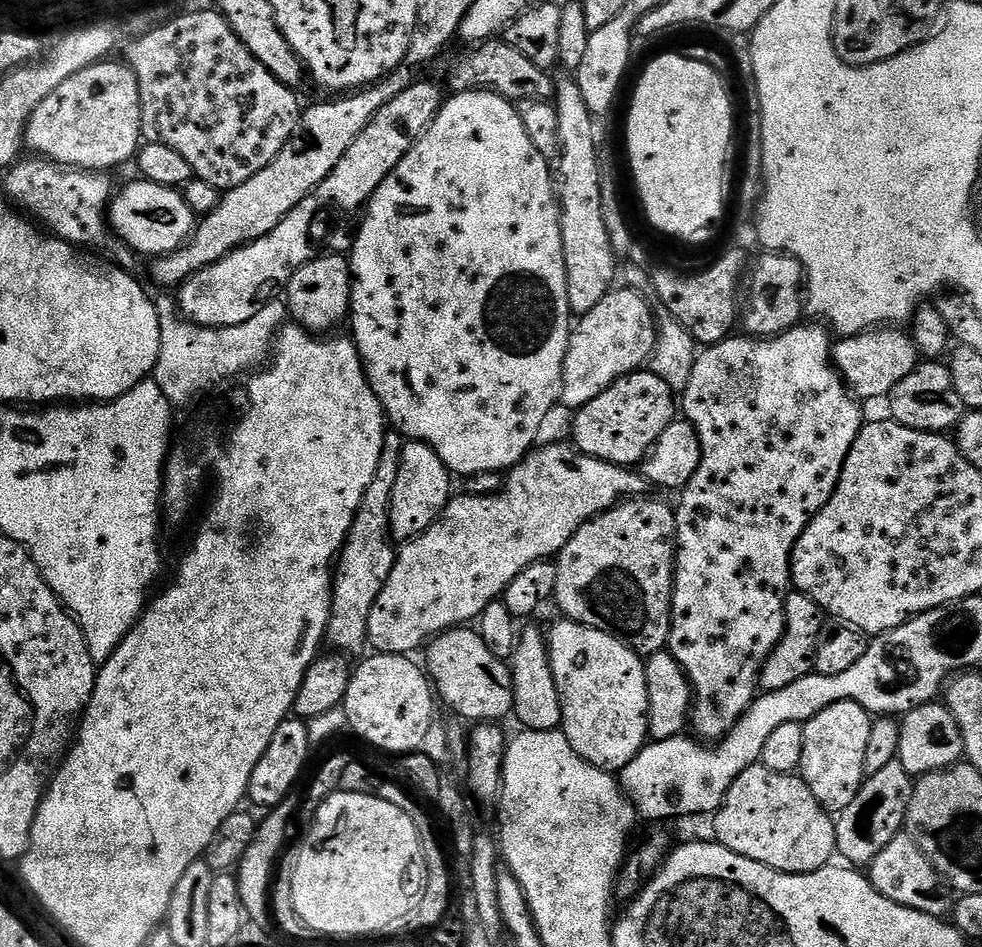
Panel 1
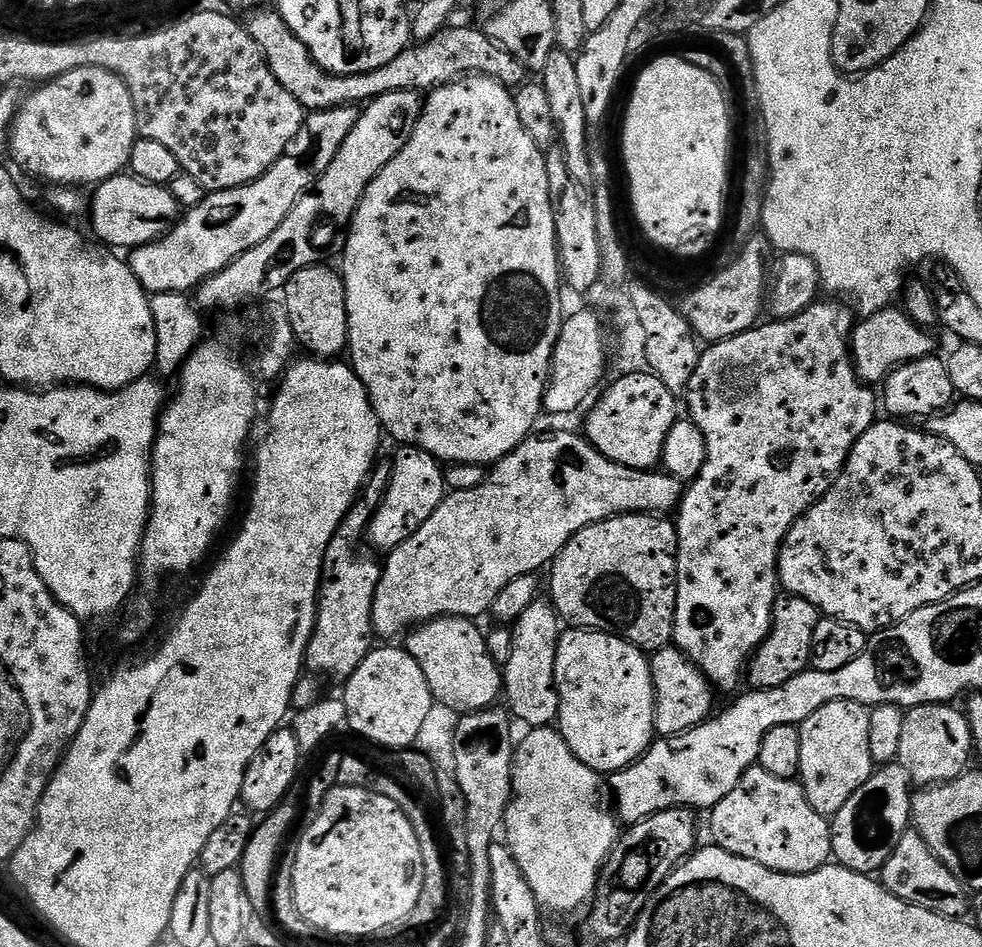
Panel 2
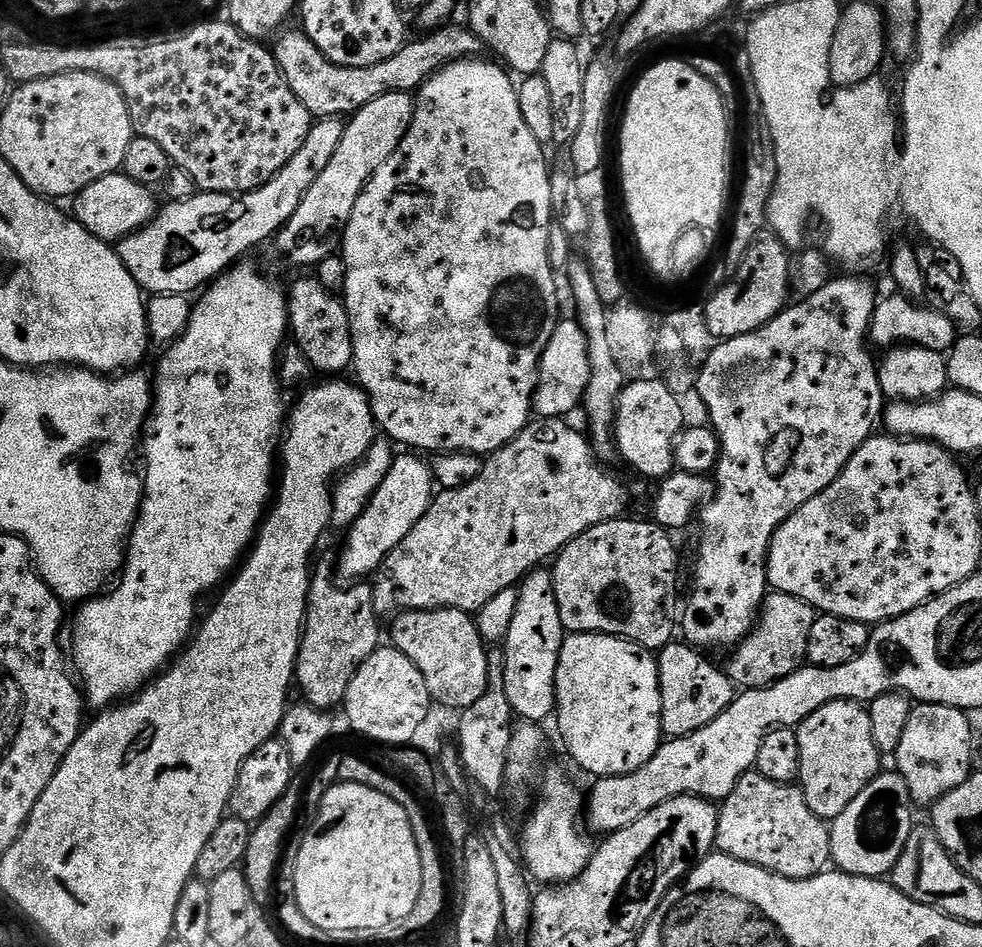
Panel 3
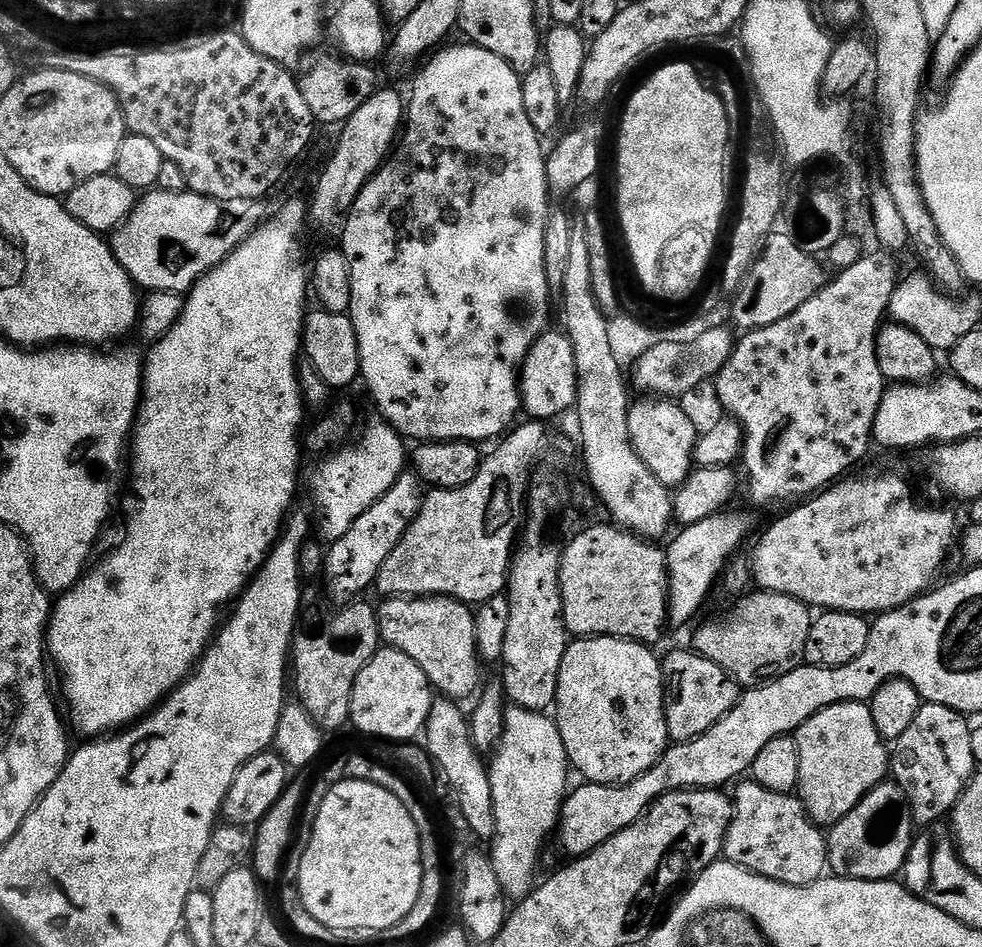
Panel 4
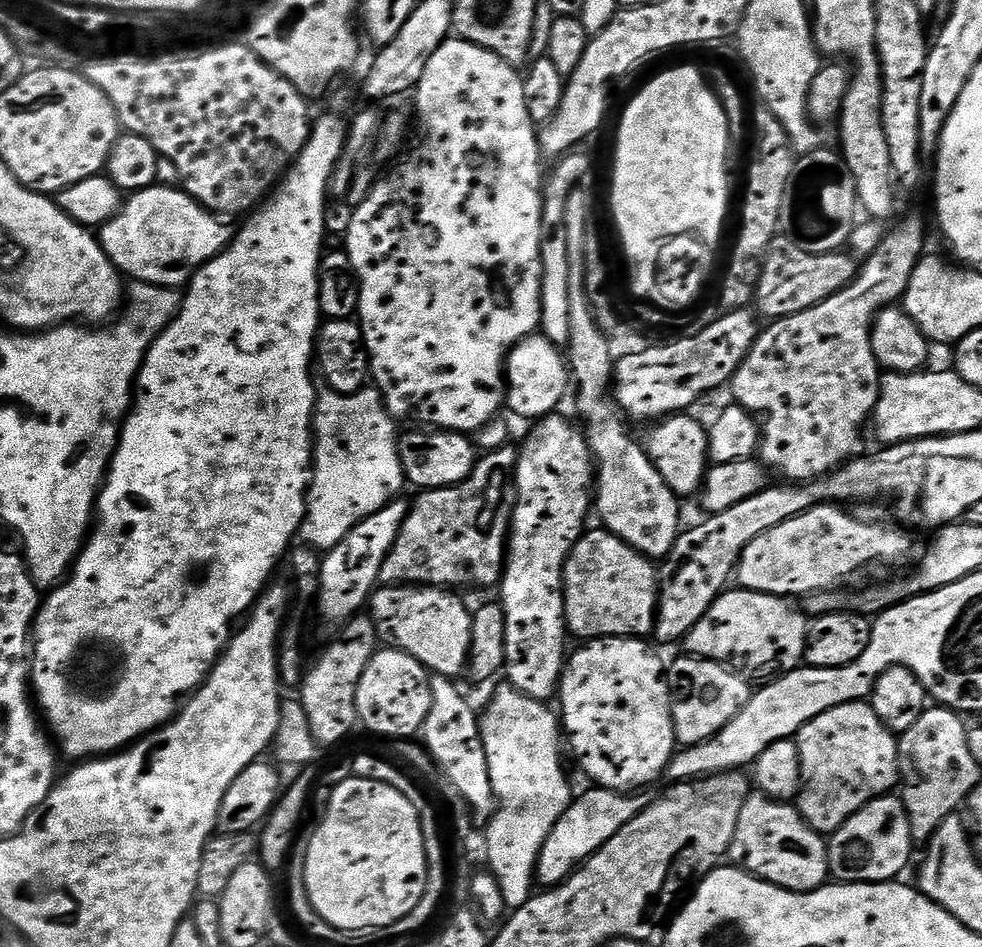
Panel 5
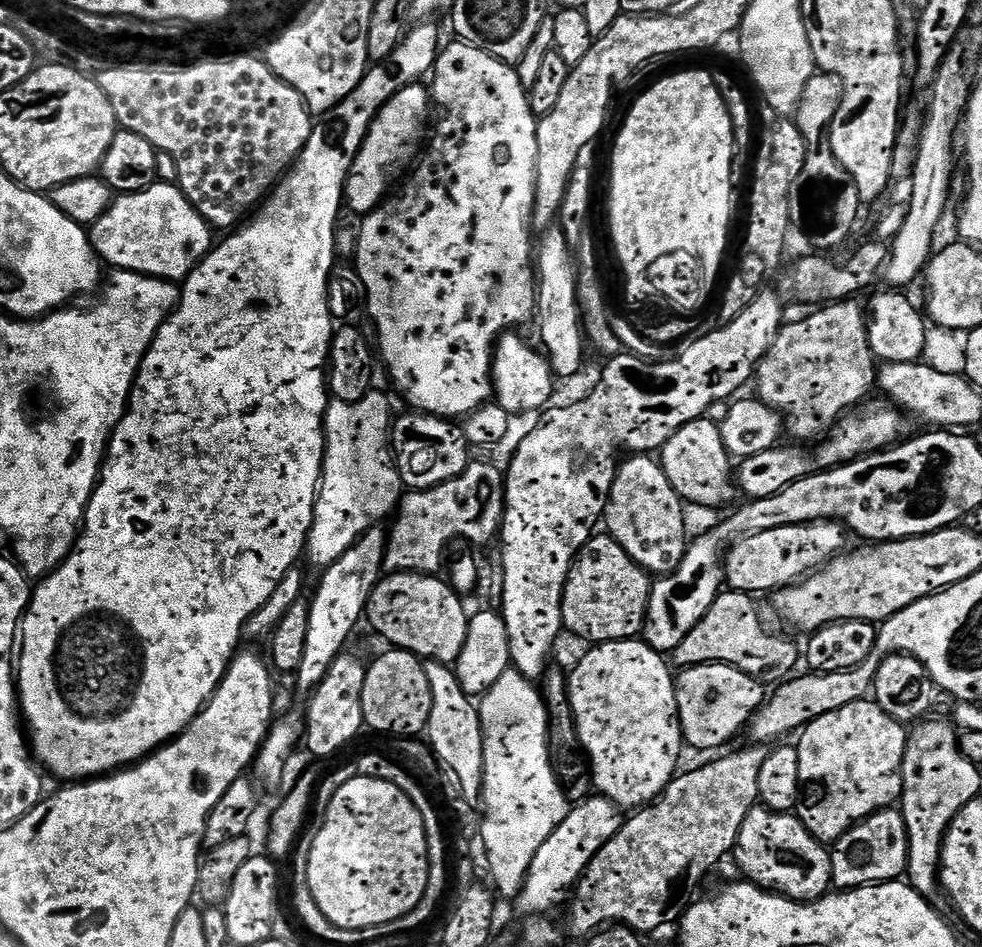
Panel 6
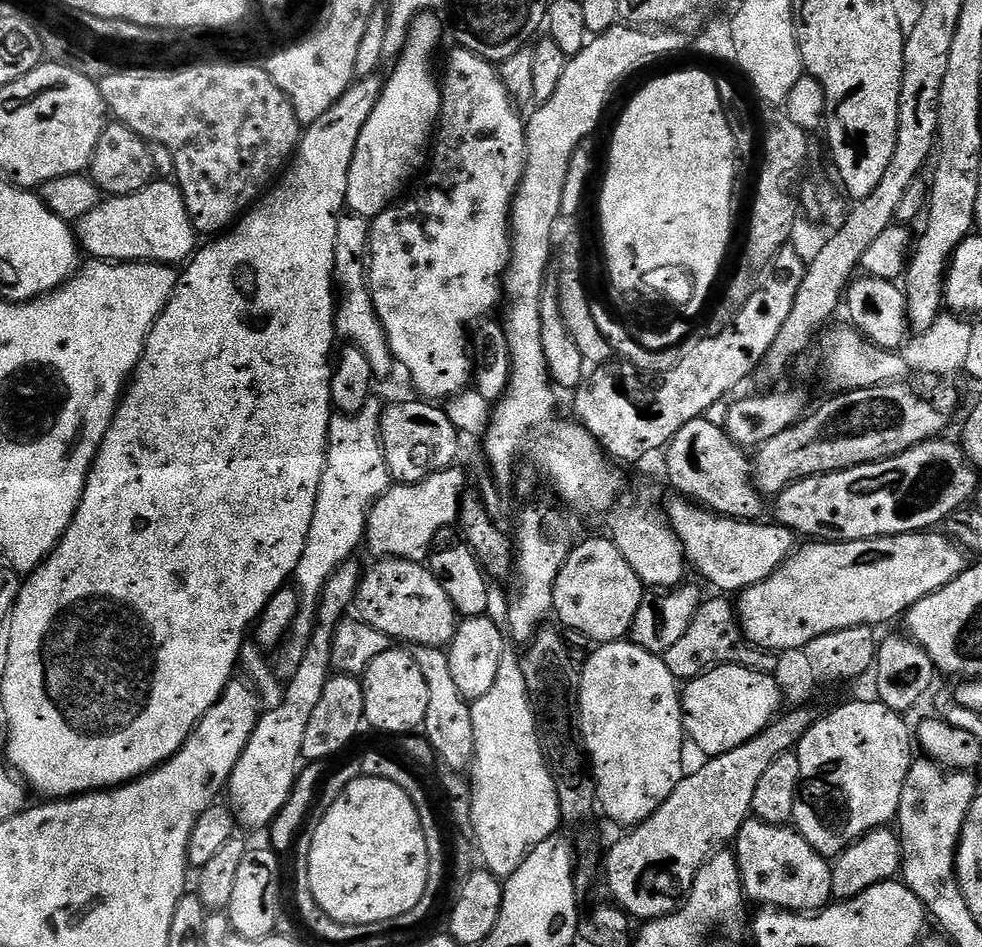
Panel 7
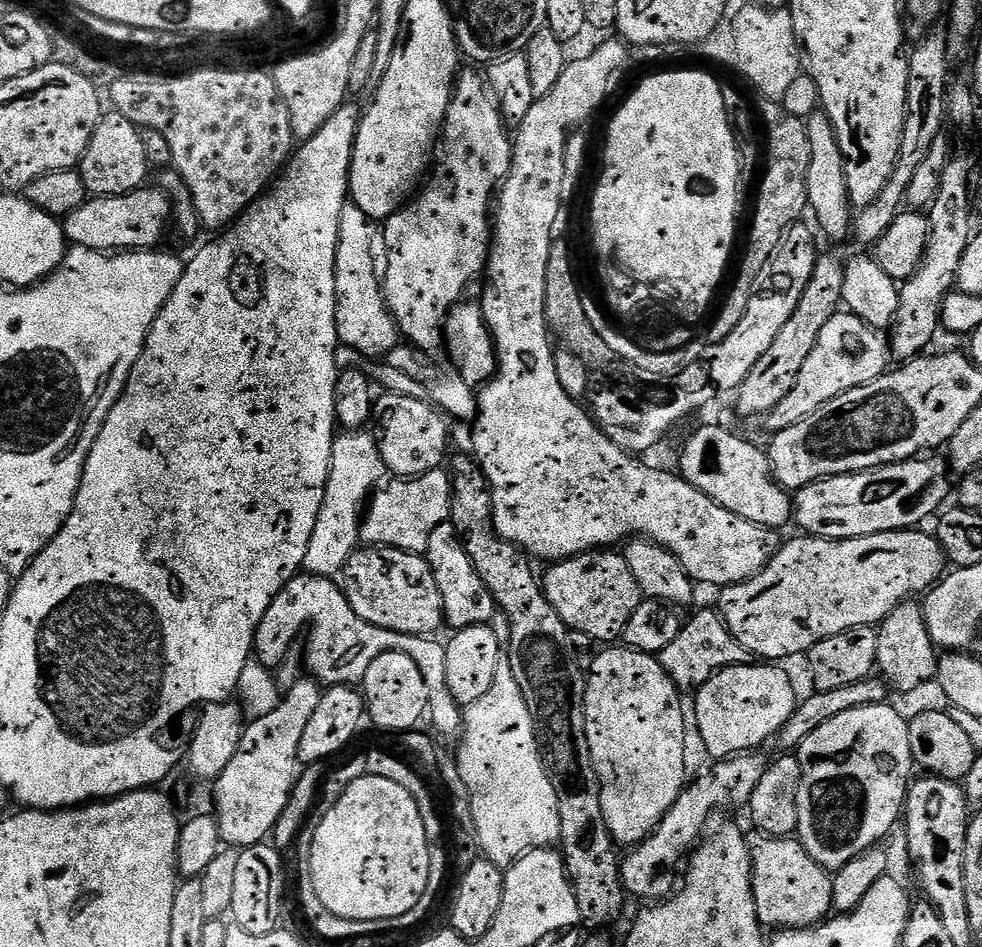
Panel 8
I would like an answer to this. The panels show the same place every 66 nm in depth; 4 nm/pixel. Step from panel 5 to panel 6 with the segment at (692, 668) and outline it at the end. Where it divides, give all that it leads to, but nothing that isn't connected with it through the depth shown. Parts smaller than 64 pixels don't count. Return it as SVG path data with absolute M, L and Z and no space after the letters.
M725 664L682 668L675 673L674 679L680 731L684 733L685 745L700 752L720 748L730 743L743 728L745 731L752 723L752 715L766 699L765 685L757 677Z

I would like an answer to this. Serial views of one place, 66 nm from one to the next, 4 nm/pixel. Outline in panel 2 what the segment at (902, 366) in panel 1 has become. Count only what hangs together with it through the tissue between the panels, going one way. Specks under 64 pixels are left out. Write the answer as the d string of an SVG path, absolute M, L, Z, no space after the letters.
M899 307L884 308L872 316L863 317L852 329L852 364L856 375L869 386L883 385L898 366L911 360L921 360L937 351L933 333L920 327Z

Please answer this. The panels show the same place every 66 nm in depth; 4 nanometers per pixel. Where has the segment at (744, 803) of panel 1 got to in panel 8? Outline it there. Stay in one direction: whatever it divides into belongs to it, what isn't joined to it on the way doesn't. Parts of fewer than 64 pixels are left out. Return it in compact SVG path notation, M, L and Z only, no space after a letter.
M757 835L757 840L751 841L752 849L752 889L754 890L754 906L758 910L758 918L765 929L768 930L795 930L798 928L814 928L818 924L823 924L829 919L830 913L833 911L832 906L832 876L829 869L822 867L818 862L814 862L814 858L810 858L810 854L806 854L806 850L800 844L799 839L792 836L765 836Z

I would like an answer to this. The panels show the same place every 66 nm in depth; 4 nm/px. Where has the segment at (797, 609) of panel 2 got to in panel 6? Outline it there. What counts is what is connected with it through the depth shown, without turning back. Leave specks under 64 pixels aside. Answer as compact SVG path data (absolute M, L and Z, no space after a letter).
M721 591L714 606L706 610L706 616L698 622L698 626L694 626L694 630L690 630L690 634L686 634L686 638L682 638L682 642L678 642L676 649L670 653L671 663L677 669L725 664L764 682L769 682L775 676L791 677L797 671L796 659L799 656L801 659L801 649L800 652L796 649L790 637L767 632L752 600L755 599L747 592Z

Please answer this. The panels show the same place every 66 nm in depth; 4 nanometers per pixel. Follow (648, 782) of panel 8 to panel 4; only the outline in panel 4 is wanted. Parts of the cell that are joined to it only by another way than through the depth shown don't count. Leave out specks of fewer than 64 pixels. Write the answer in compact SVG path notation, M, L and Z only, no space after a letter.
M589 636L571 641L562 658L562 670L558 674L558 690L554 705L554 719L562 734L562 742L566 746L569 765L584 775L583 779L590 784L628 784L634 778L646 774L662 758L662 754L670 746L668 727L666 726L666 710L664 709L664 670L661 657L655 656L653 649L637 640L624 640L620 636Z

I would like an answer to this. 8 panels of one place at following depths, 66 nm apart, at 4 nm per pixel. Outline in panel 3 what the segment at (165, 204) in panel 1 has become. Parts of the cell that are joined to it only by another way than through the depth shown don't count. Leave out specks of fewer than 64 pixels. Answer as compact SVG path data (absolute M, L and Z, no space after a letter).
M123 171L112 172L108 176L98 178L98 182L90 182L90 186L86 186L74 197L74 219L86 230L90 230L94 238L119 242L138 229L145 228L155 218L158 203L156 204L152 195L153 189L134 182L134 178L125 176Z

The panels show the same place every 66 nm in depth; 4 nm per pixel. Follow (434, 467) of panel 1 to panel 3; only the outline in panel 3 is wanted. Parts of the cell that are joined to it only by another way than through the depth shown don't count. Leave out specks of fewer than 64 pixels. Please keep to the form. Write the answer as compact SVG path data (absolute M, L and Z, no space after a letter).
M396 454L386 478L370 498L364 512L347 529L344 549L338 559L338 576L344 582L364 582L380 569L381 562L418 526L422 514L430 510L438 485L432 475L432 465L420 454Z

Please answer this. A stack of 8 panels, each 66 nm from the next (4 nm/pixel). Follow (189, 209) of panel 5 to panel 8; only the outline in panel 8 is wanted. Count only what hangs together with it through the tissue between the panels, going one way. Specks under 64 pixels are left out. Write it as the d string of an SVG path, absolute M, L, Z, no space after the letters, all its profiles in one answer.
M145 186L121 196L92 196L85 200L78 210L63 217L67 243L105 254L159 249L168 224L170 228L174 204L163 191L153 188Z

